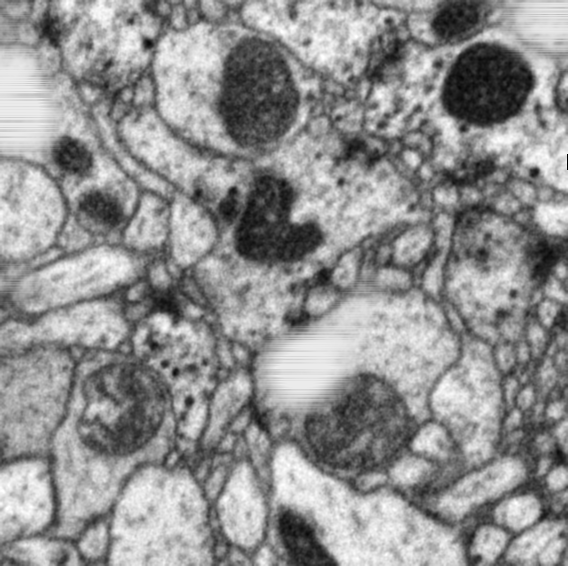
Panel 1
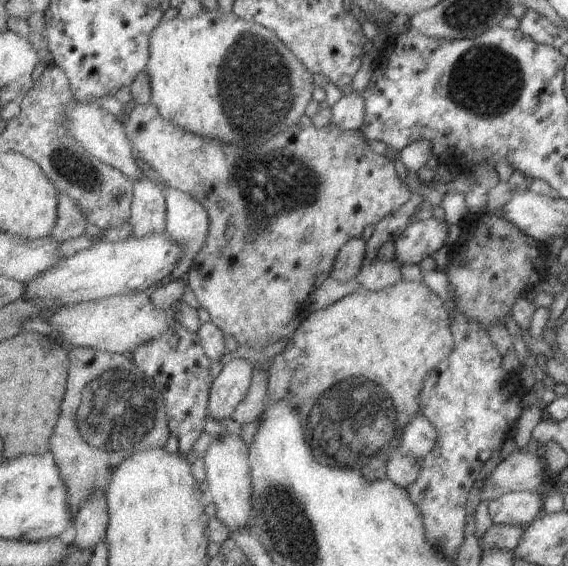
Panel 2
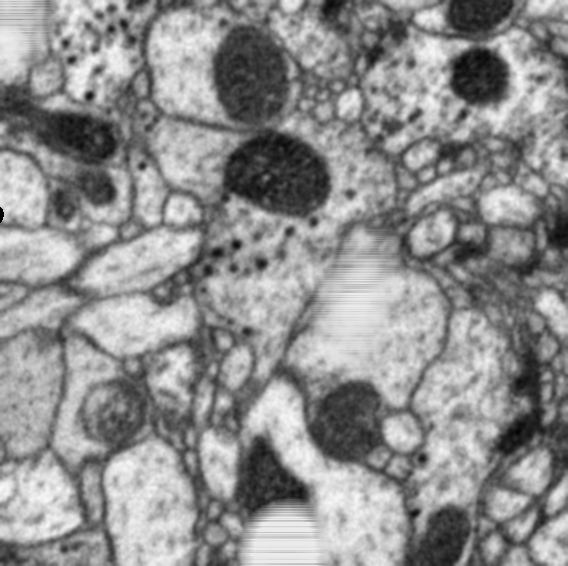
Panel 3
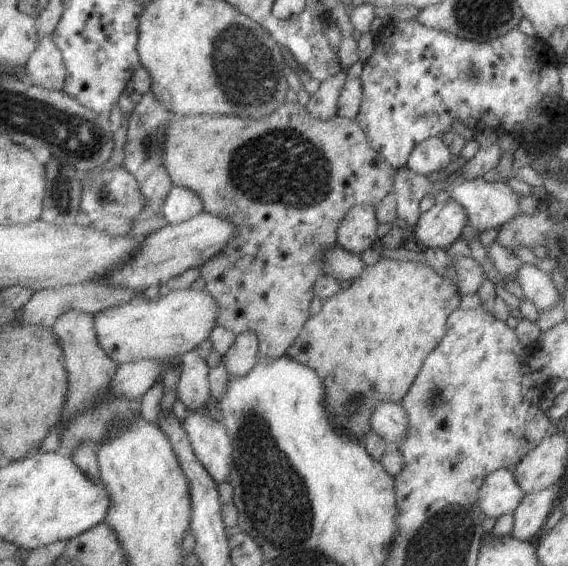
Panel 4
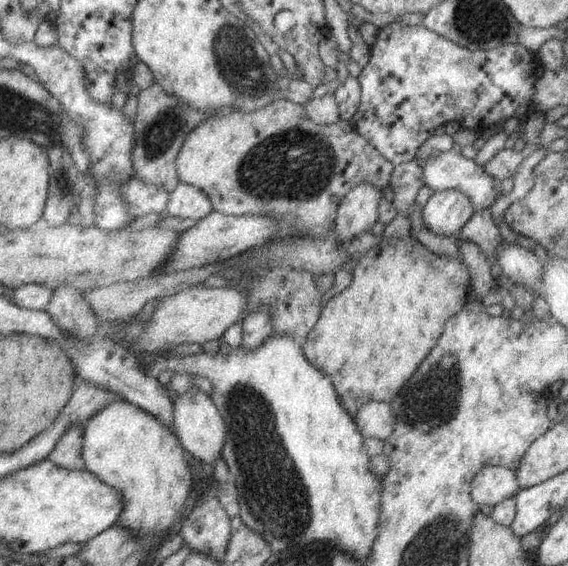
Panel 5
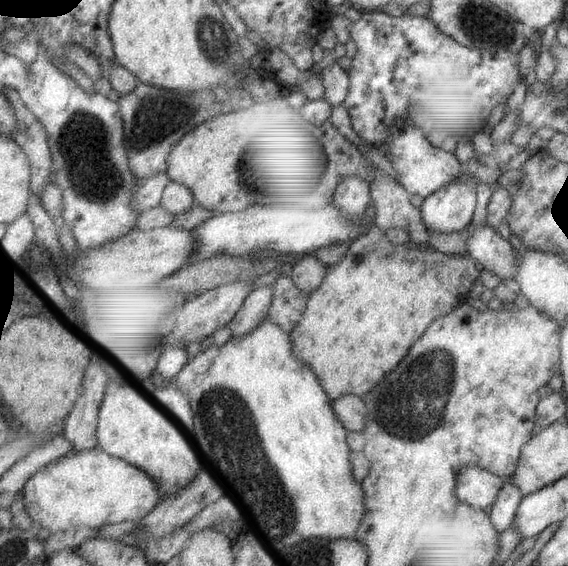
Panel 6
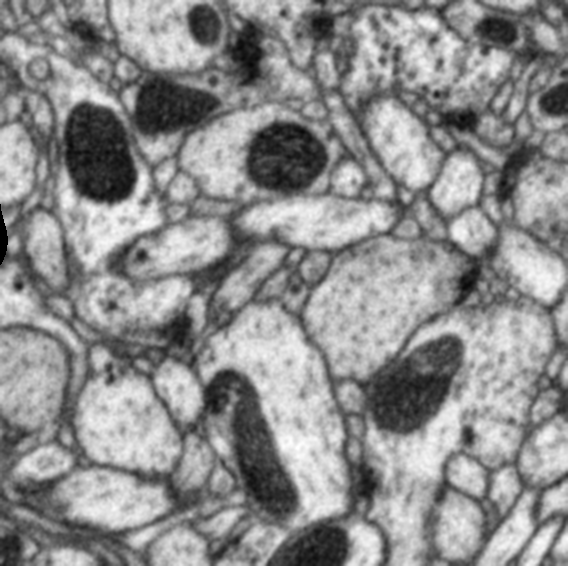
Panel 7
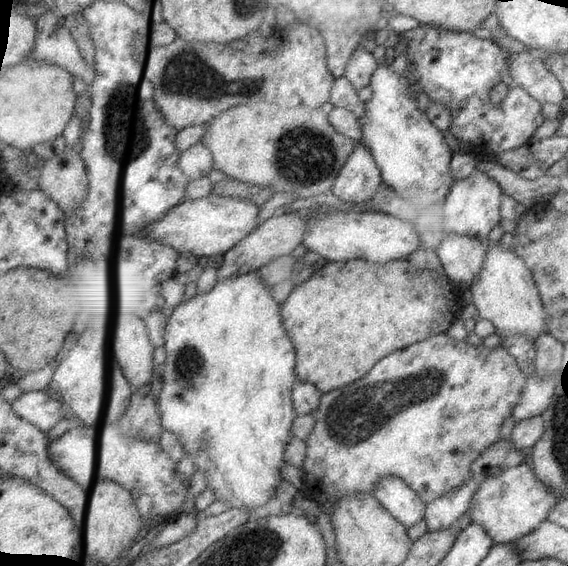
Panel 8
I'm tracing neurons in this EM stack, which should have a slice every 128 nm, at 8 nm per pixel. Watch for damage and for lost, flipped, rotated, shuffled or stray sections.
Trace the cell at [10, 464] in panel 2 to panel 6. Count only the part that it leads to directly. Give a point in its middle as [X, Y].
[89, 489]

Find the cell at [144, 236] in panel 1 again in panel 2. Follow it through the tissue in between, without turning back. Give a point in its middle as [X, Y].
[149, 218]

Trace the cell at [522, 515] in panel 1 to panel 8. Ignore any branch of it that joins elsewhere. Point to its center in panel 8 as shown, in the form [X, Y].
[391, 492]

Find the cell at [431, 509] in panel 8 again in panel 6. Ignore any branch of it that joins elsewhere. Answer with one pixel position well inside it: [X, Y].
[501, 515]

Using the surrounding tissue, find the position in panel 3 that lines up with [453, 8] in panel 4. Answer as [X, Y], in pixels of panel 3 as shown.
[453, 8]

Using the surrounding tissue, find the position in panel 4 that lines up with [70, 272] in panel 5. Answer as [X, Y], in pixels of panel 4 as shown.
[68, 269]

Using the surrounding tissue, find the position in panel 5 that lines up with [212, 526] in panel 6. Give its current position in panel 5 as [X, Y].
[199, 533]

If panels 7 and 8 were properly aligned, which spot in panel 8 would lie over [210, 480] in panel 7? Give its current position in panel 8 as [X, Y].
[159, 458]

